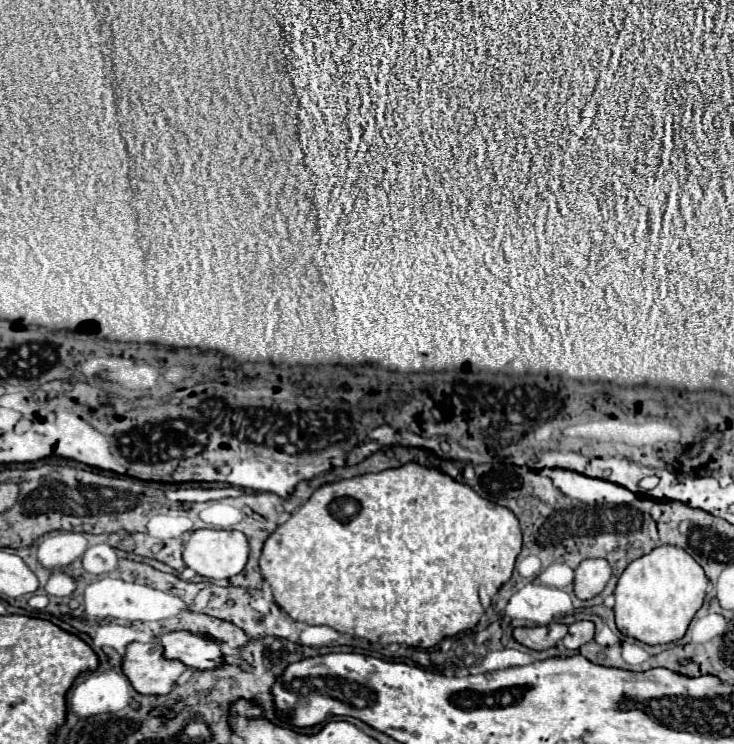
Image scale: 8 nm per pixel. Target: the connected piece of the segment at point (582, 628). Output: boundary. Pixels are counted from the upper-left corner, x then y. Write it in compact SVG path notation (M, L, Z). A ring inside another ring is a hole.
M577 621L569 625L569 633L563 637L563 645L567 649L579 649L585 643L593 641L593 633L595 633L595 625L591 621Z

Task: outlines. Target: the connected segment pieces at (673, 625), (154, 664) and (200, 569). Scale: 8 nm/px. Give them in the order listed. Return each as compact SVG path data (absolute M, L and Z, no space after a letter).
M663 545L653 549L649 555L635 559L619 577L615 587L615 621L617 629L631 639L645 645L665 645L677 643L695 613L705 601L709 579L705 571L691 559L687 551L673 545Z
M157 641L129 643L123 655L123 673L141 695L167 695L185 669L177 659L165 659Z
M215 529L193 531L183 551L185 565L207 579L231 579L239 575L247 565L247 557L249 557L249 543L241 531L215 531Z

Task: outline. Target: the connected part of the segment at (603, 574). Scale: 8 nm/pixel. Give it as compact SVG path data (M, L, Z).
M587 559L575 569L575 595L589 601L599 595L611 579L611 565L605 559Z

